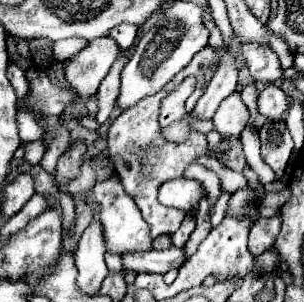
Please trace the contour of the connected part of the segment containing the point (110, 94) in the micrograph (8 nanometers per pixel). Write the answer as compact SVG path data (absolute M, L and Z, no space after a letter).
M122 51L122 55L118 57L118 61L112 65L112 69L110 69L110 73L106 75L106 79L102 81L102 85L100 85L100 89L98 89L98 93L96 93L96 97L98 97L98 115L96 115L96 121L100 123L100 125L104 125L106 121L108 121L108 117L110 117L110 111L112 111L112 107L114 107L114 101L116 101L116 97L118 97L118 89L120 89L120 71L124 69L124 65L126 65L126 53Z

